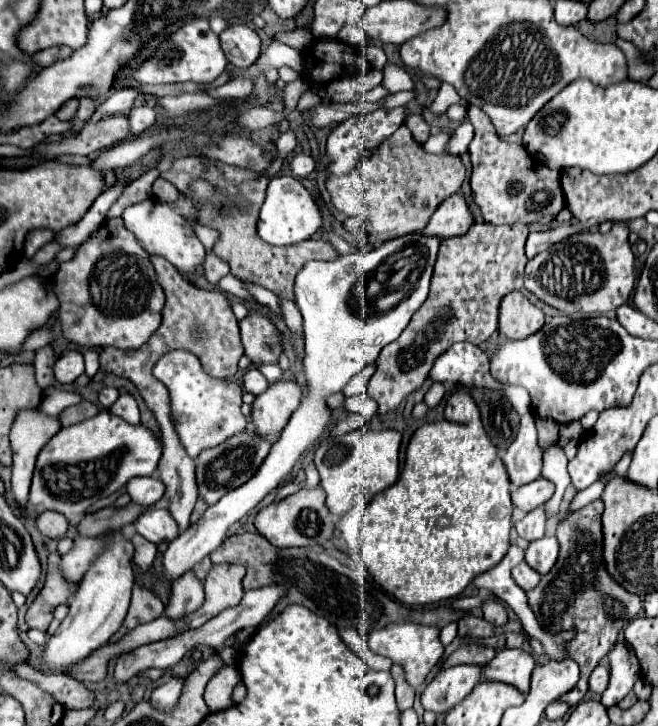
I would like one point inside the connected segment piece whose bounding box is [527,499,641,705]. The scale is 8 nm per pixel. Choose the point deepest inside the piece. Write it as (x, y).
(578, 594)

